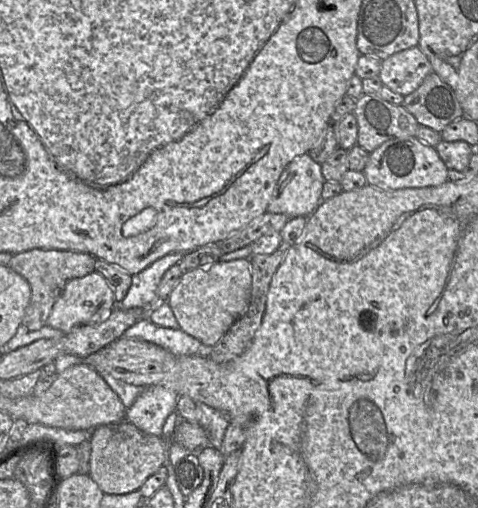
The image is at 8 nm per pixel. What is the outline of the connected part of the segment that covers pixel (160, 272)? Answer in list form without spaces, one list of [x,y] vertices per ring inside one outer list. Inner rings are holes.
[[[175,252],[167,254],[143,271],[132,275],[131,286],[125,298],[117,303],[117,307],[124,310],[151,307],[157,303],[156,289],[165,274],[173,265],[178,264],[187,252]]]

